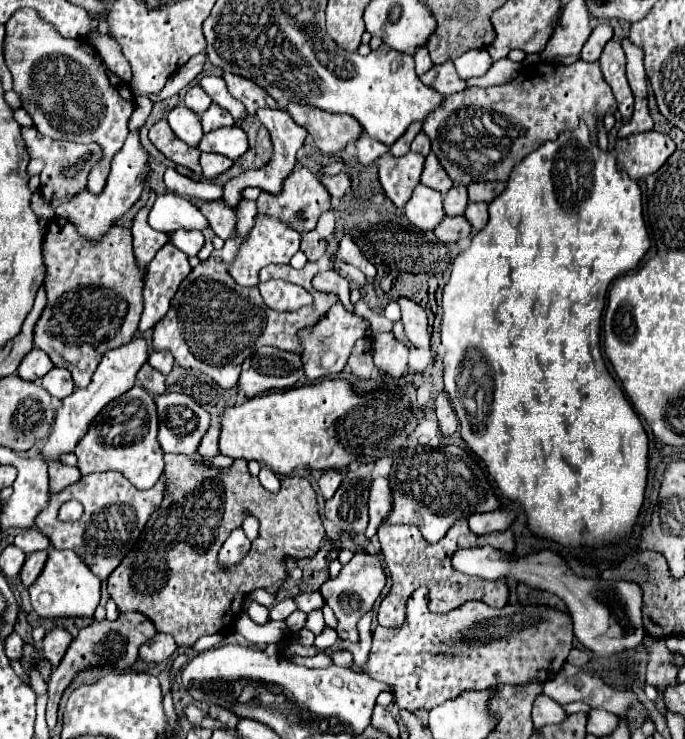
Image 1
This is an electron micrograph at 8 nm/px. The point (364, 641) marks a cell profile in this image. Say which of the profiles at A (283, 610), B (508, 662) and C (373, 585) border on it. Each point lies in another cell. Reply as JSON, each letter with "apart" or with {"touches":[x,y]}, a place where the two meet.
{"A":"apart","B":{"touches":[369,650]},"C":{"touches":[357,630]}}

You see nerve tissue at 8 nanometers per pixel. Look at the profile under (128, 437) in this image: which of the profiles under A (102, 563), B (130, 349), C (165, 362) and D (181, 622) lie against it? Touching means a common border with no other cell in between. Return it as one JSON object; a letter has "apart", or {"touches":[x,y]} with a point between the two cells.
{"A":{"touches":[125,477]},"B":{"touches":[98,413]},"C":"apart","D":{"touches":[163,464]}}

